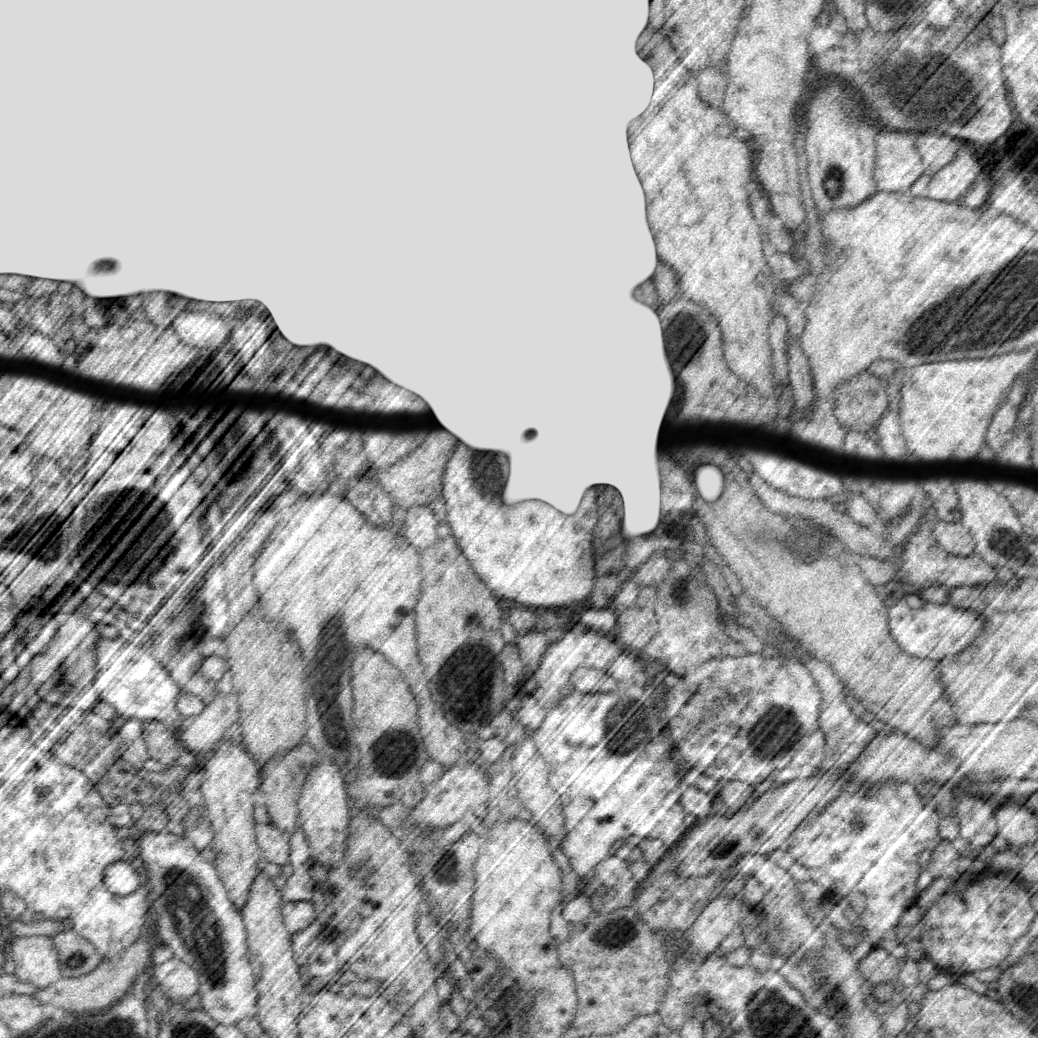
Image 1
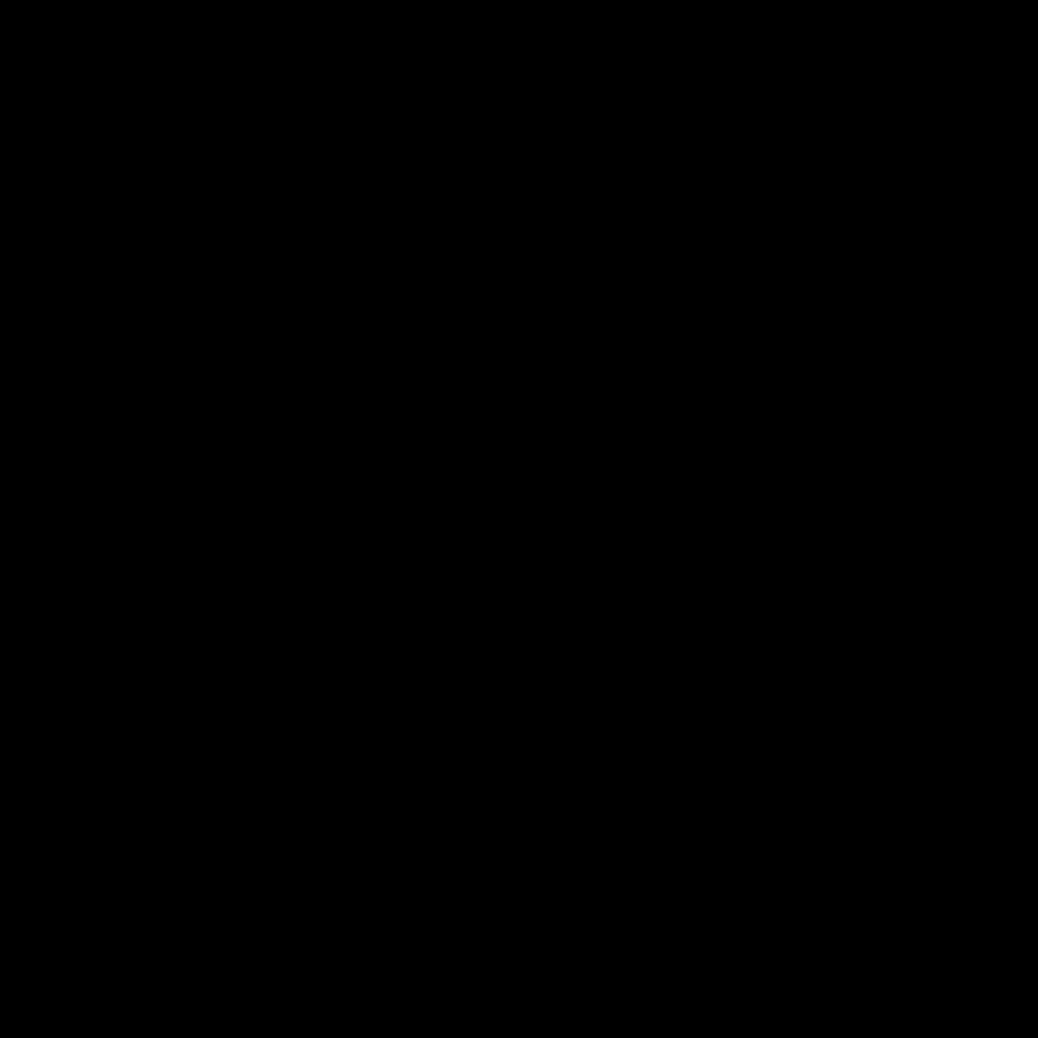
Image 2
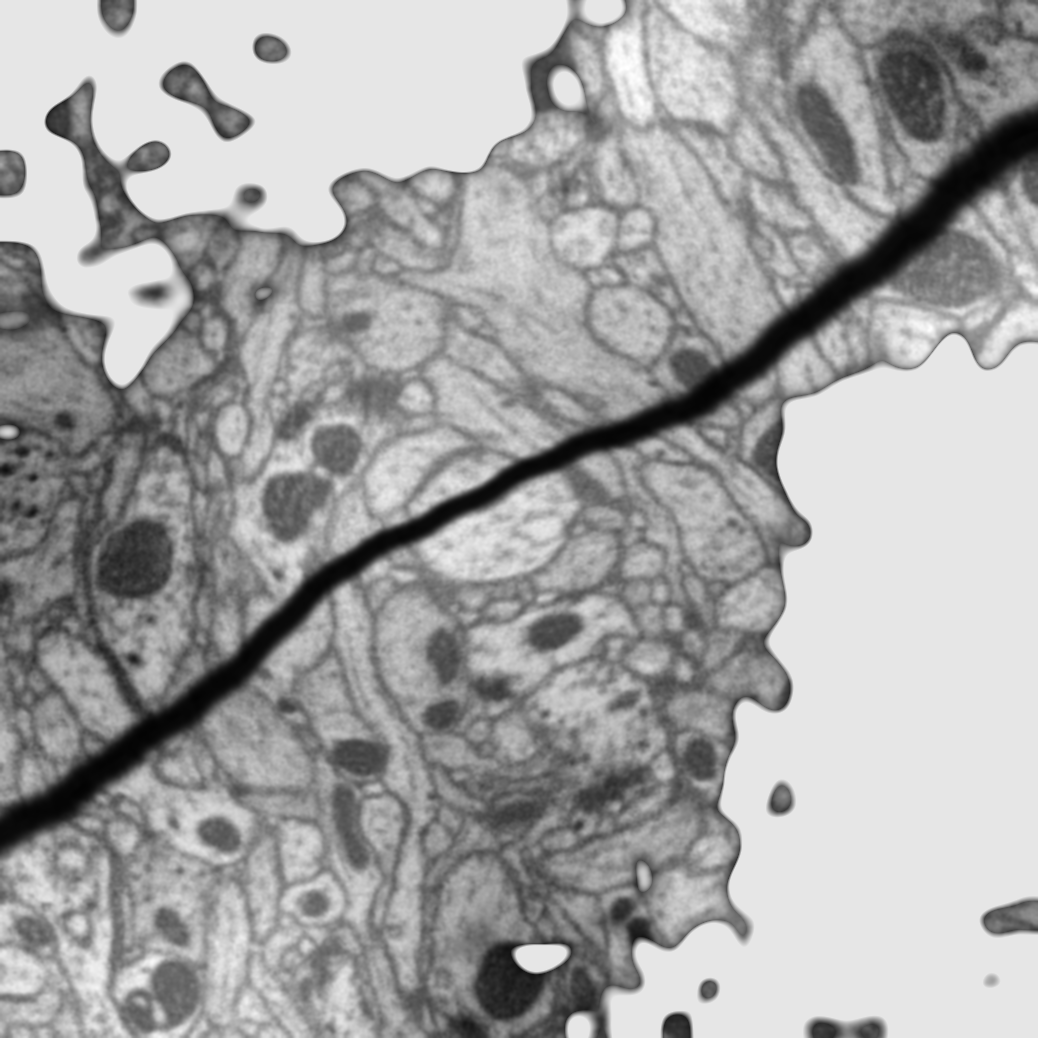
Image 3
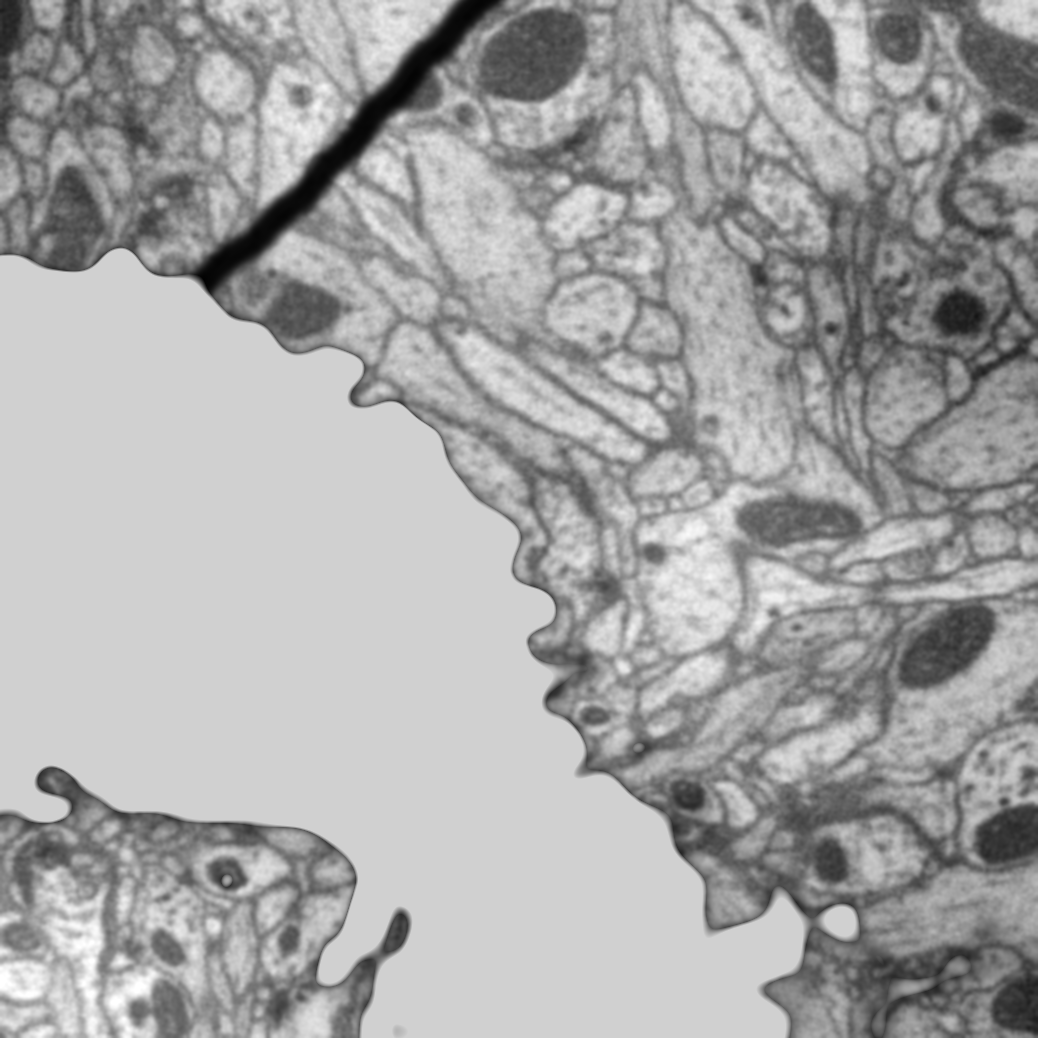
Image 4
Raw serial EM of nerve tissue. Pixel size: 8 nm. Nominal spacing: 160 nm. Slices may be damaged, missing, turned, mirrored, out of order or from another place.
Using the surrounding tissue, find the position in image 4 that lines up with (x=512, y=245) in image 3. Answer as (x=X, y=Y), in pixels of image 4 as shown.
(x=486, y=231)

